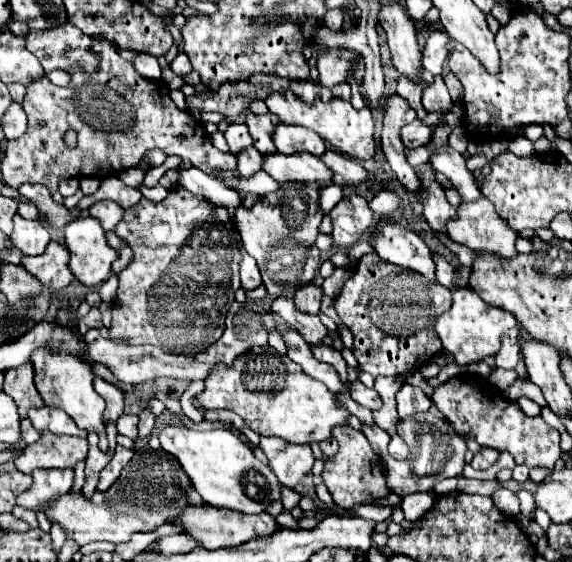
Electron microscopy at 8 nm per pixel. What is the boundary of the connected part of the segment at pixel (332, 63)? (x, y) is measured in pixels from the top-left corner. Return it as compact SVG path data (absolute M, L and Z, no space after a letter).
M328 49L324 55L318 57L318 85L332 89L338 83L346 81L348 69L352 69L352 63L356 65L358 53L356 51L340 51L340 49Z

